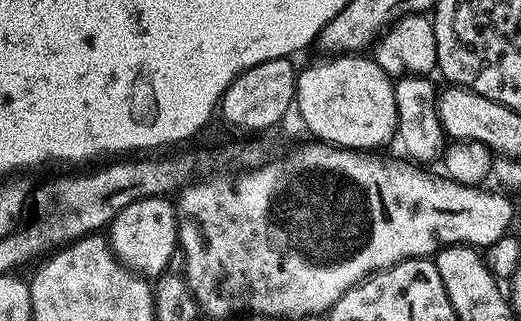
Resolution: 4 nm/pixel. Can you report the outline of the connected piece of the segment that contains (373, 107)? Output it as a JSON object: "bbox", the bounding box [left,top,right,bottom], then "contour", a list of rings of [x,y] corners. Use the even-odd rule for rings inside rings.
{"bbox":[293,55,399,151],"contour":[[[335,55],[324,65],[311,65],[298,74],[293,101],[297,107],[299,104],[299,117],[312,138],[328,145],[339,145],[342,149],[375,151],[380,148],[378,145],[396,136],[399,120],[393,78],[370,56],[363,56],[367,55]]]}

